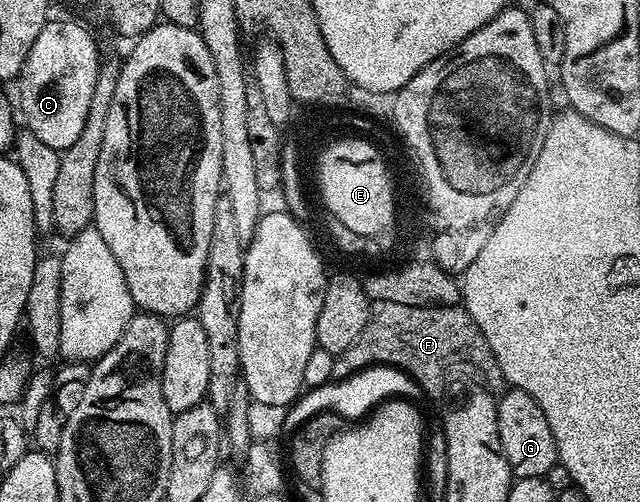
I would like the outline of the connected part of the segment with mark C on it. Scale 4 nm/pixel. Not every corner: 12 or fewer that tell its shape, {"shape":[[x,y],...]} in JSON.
{"shape":[[50,19],[19,75],[26,129],[77,142],[100,67],[83,25]]}

